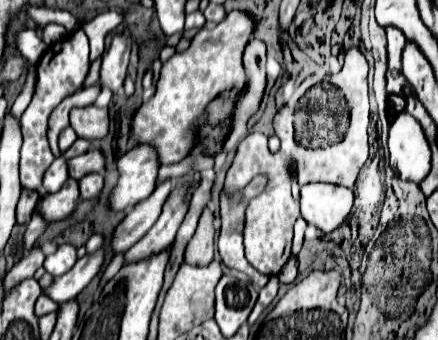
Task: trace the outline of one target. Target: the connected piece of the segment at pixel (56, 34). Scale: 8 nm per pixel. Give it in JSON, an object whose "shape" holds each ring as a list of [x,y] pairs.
{"shape":[[[50,23],[44,27],[44,33],[42,33],[42,39],[46,45],[52,45],[56,41],[60,41],[62,37],[66,35],[66,29],[62,25],[56,25],[56,23]]]}

